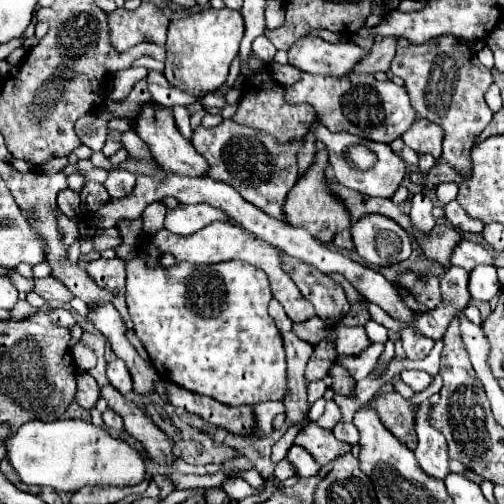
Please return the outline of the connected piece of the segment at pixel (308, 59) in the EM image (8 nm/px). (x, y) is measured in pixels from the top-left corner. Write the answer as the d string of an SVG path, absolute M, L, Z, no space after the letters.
M302 36L288 50L288 64L308 72L324 76L344 76L364 58L364 50L352 42L330 44L318 36Z

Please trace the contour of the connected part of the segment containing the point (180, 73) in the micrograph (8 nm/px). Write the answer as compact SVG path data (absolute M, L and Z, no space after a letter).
M206 8L198 14L172 20L166 40L166 80L184 90L186 94L204 96L224 86L228 78L228 68L234 56L238 56L240 40L244 36L244 18L240 12L230 8Z

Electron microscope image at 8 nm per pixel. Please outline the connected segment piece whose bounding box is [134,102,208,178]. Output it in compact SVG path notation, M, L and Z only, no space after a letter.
M148 102L142 106L136 122L134 122L134 130L140 134L140 138L144 142L148 142L156 162L160 164L160 168L164 170L172 170L172 174L180 174L180 176L192 176L192 178L206 178L208 174L208 162L194 150L194 146L178 132L176 124L174 124L174 116L170 108L158 106L154 102Z

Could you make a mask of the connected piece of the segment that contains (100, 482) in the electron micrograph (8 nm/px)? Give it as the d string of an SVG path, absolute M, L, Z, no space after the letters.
M32 420L18 428L18 432L6 440L6 450L10 452L10 464L18 472L18 476L26 484L50 486L58 492L76 492L84 486L136 486L146 478L146 462L144 456L126 444L120 438L110 436L104 428L98 428L84 420L56 420L56 422L40 422Z

